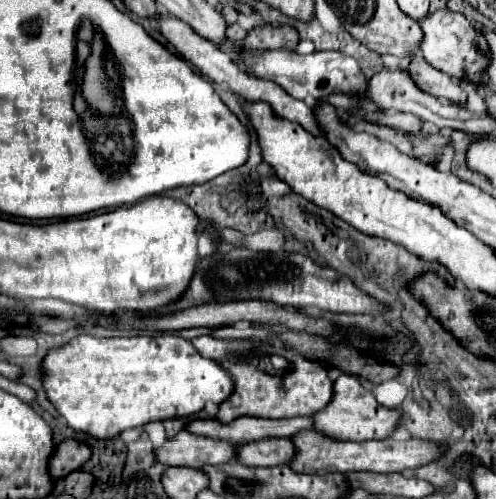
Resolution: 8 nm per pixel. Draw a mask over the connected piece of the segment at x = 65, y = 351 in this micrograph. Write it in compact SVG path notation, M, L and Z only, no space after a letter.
M81 334L67 346L55 348L43 362L45 390L53 406L75 430L89 432L95 438L115 438L127 428L143 426L155 420L191 416L203 410L205 402L221 404L233 394L233 378L211 358L197 354L189 340L179 336L131 336L131 338L95 338Z

